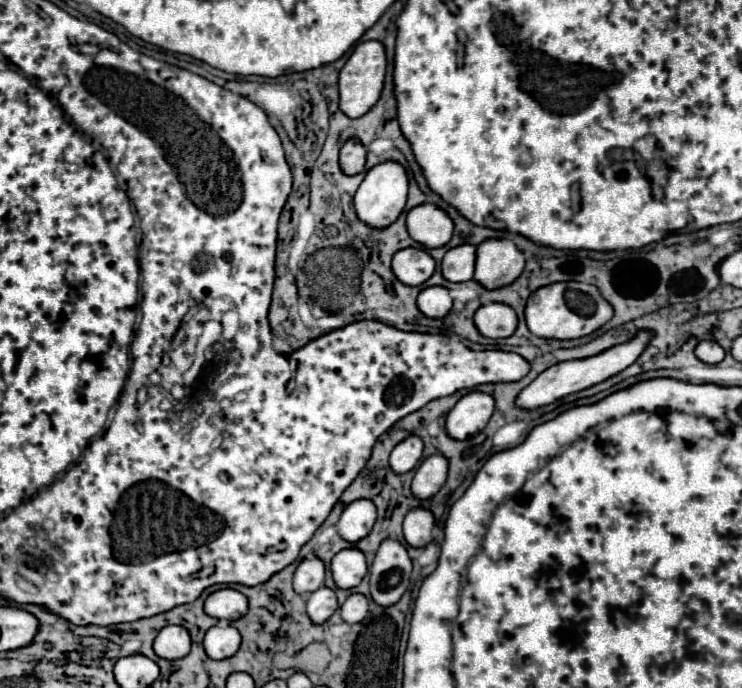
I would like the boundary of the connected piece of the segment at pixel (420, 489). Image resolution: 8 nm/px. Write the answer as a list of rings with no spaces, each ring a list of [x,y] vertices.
[[[439,453],[427,457],[415,471],[411,491],[417,499],[431,499],[447,479],[447,459]]]

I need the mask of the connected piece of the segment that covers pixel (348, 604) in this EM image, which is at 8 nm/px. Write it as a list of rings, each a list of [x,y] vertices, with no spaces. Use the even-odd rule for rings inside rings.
[[[349,595],[347,601],[343,603],[341,607],[341,617],[345,623],[349,625],[355,625],[355,623],[361,623],[365,617],[367,617],[367,611],[369,611],[369,605],[367,605],[367,599],[363,595]]]

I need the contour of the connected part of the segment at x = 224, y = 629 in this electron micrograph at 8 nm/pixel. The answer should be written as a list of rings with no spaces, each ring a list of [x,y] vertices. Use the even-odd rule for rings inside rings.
[[[219,623],[207,631],[203,645],[205,645],[205,653],[211,659],[227,659],[237,653],[241,645],[241,635],[229,623]]]

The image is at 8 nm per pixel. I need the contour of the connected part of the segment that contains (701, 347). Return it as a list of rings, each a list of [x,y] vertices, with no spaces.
[[[703,341],[703,343],[697,345],[695,355],[697,355],[703,363],[715,365],[715,363],[721,363],[721,361],[723,361],[725,351],[723,351],[723,349],[719,347],[719,343],[715,343],[715,341]]]

